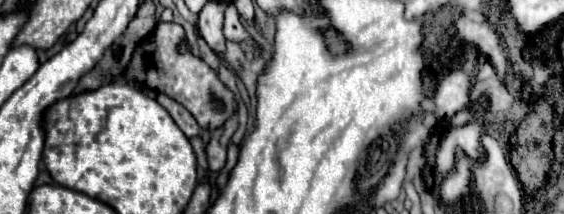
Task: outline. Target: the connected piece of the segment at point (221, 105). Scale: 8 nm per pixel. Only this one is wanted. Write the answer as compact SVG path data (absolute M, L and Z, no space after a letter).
M159 21L153 35L149 35L135 47L129 71L115 81L125 83L129 79L135 79L139 89L153 89L153 91L169 95L197 119L201 129L213 133L213 129L221 129L225 121L239 111L237 95L217 77L217 73L203 59L191 53L185 53L185 55L177 53L175 45L183 39L185 39L185 33L177 23Z

